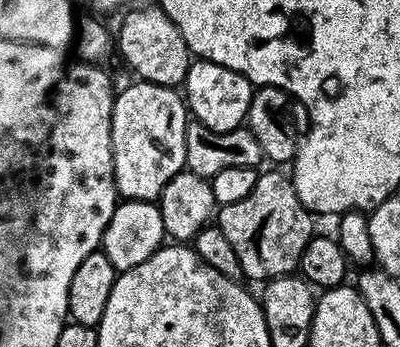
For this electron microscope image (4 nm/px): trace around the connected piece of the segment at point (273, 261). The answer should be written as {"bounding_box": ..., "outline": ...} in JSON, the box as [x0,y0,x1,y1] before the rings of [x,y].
{"bounding_box":[217,168,313,280],"outline":[[[271,168],[268,174],[260,173],[253,192],[245,200],[222,207],[217,214],[219,230],[225,232],[229,244],[233,244],[233,252],[237,252],[237,260],[241,260],[241,268],[248,279],[270,280],[295,274],[313,236],[312,211],[297,196],[294,181],[279,170],[282,169]]]}

